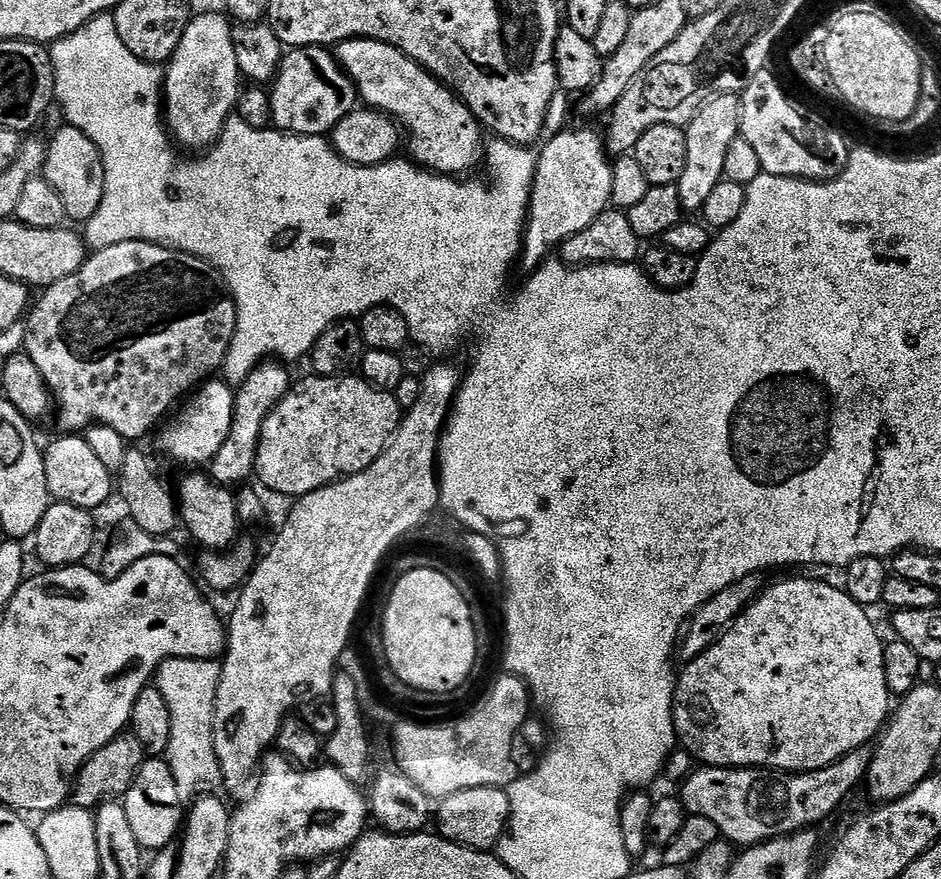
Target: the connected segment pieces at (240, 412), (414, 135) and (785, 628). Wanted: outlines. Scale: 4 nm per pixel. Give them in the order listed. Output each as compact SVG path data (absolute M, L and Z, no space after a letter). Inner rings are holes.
M275 359L265 360L252 370L246 382L242 382L235 389L234 414L228 421L230 434L226 434L222 450L214 454L210 465L210 475L215 484L221 484L224 488L232 490L237 486L247 485L253 479L262 426L294 383L293 377L288 377L288 372L283 367L287 368Z
M344 40L335 45L336 63L356 86L369 109L397 121L406 137L407 155L419 167L442 176L463 177L482 160L482 126L467 104L402 50L377 40Z
M800 576L797 580L780 580L777 584L769 583L764 591L737 616L736 621L727 628L718 642L711 644L698 658L683 665L684 673L682 671L679 673L676 693L672 695L672 721L676 727L677 741L690 755L697 756L700 759L699 763L704 766L762 768L775 770L780 774L813 772L830 766L846 754L857 752L859 748L871 745L889 719L890 697L884 669L885 641L880 640L871 618L868 617L868 612L869 609L865 605L854 602L854 598L850 598L843 587L835 588L834 585L827 584L824 580L807 580L806 577Z

